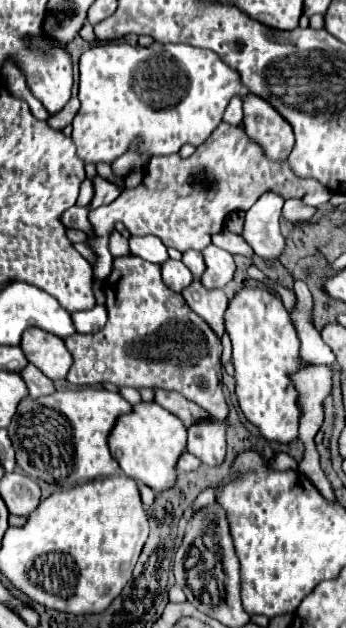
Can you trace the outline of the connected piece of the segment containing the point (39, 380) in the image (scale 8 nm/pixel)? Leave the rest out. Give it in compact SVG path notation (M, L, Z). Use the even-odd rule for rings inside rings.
M27 364L27 366L19 372L19 376L25 380L31 398L39 398L39 396L45 396L45 394L53 394L53 392L55 392L53 380L49 380L49 378L47 378L39 368L35 368L33 364Z

